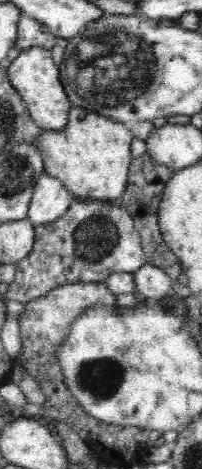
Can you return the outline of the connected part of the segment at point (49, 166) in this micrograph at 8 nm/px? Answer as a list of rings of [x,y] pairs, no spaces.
[[[76,105],[68,115],[64,129],[41,130],[33,142],[41,155],[45,173],[57,178],[77,199],[118,202],[129,186],[133,142],[129,125]]]

